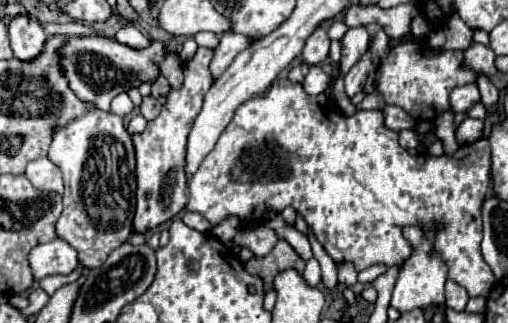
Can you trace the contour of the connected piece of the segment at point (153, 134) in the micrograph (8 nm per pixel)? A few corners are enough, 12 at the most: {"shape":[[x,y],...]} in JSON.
{"shape":[[213,50],[185,64],[161,114],[133,136],[143,234],[187,204],[185,144]]}

